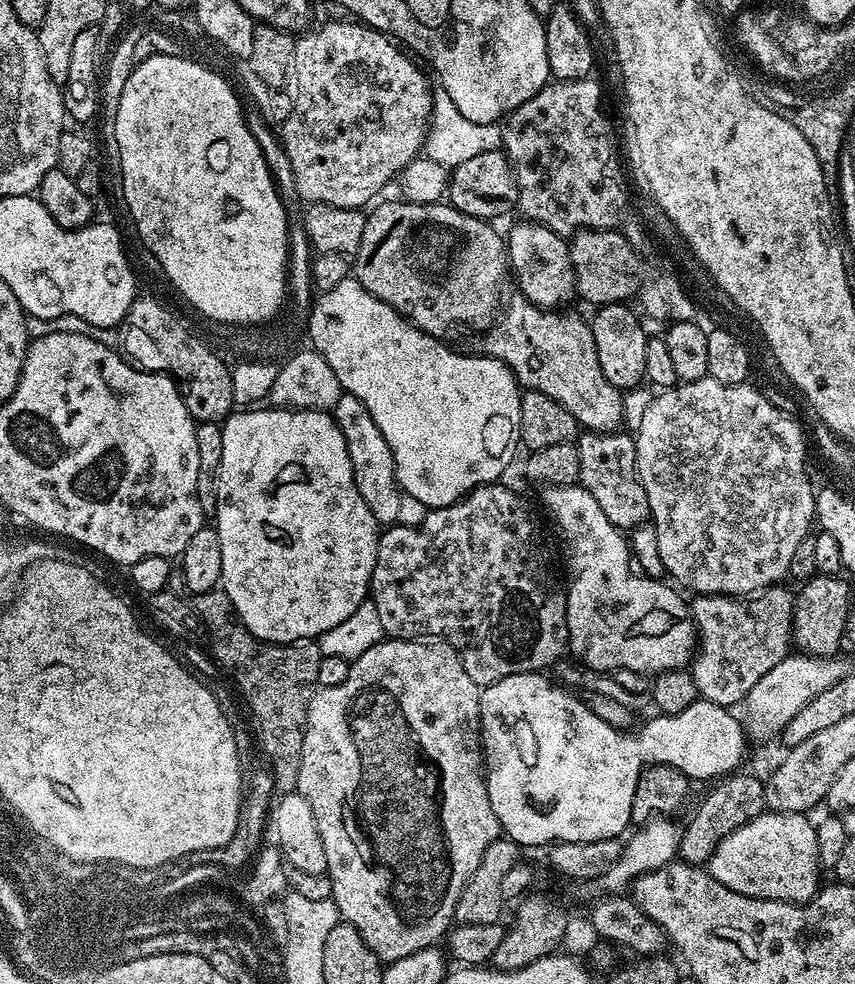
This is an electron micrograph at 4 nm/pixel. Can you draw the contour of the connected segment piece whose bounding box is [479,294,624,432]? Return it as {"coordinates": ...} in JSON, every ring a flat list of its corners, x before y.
{"coordinates":[[513,294,507,297,498,319,492,327,483,333,479,351,486,356,501,360,516,377,516,383,525,389,541,392,554,402,566,406,570,414,580,423,581,429,590,432,614,432,624,424,624,397,621,389,606,382,606,374,602,374,602,366,598,366,598,346,594,346,592,325,587,319,575,316,568,310,549,310,531,304,526,297]]}

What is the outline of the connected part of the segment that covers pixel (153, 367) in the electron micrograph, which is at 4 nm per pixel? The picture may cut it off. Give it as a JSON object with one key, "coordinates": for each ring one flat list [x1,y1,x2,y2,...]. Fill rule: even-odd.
{"coordinates":[[138,298,132,303,123,328,123,351,141,369,171,376,176,381,193,420,214,424,223,422,232,415,234,401,229,365,224,363,219,352,209,347,201,337,200,341,190,329,183,328,170,309,163,308,156,300]]}

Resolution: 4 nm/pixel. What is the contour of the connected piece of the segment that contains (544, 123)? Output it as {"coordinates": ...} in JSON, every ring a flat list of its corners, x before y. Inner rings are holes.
{"coordinates":[[564,78,559,82,549,82,544,89,534,98,527,100,522,106,518,106,503,121,502,148,509,160,514,162,516,173,516,186,518,189,518,208,521,208,527,219,534,220,538,224,545,224,550,230,554,230,559,236,568,238,583,229,615,229,621,223,620,215,624,212,624,176,620,173,620,160,616,157,616,148,612,143,616,136,612,133,612,124,600,105,600,88,592,78]]}

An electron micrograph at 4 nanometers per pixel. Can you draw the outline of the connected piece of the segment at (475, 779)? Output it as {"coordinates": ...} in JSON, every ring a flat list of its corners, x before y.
{"coordinates":[[385,638,379,644,370,646,366,654,351,661,352,669,338,686,320,688,312,696,308,707,308,721,302,742,302,762,298,770,296,791,310,802,314,810,314,822,318,822,318,834,322,834,322,846,326,849,326,873,332,882,331,900,340,912,340,919,345,924,354,926,358,934,374,950,381,962,401,960,423,948,431,948,445,939,446,933,453,927,454,906,464,884,478,870,482,854,490,842,501,839,502,829,490,806,490,794,482,745,480,742,480,694,481,685,466,674,462,658,453,648,443,642,425,642,420,638,394,640]]}

